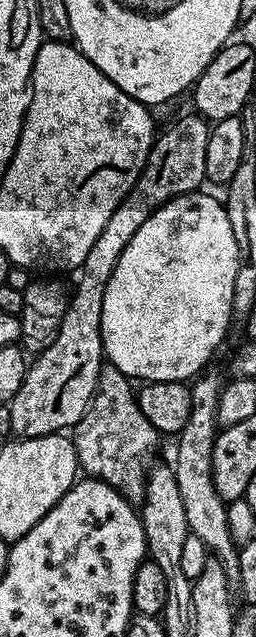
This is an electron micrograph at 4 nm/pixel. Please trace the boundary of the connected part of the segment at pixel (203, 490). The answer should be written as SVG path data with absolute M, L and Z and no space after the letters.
M211 371L197 376L190 385L192 391L192 406L190 407L190 419L186 419L186 427L175 438L176 441L176 482L178 483L178 495L182 495L182 507L186 507L186 523L188 532L193 537L202 539L206 543L209 554L226 571L226 579L229 586L239 586L238 579L238 555L240 550L236 541L230 535L230 526L226 523L227 504L218 495L218 487L214 487L214 475L212 474L212 456L214 455L214 443L218 426L218 403L222 380Z

